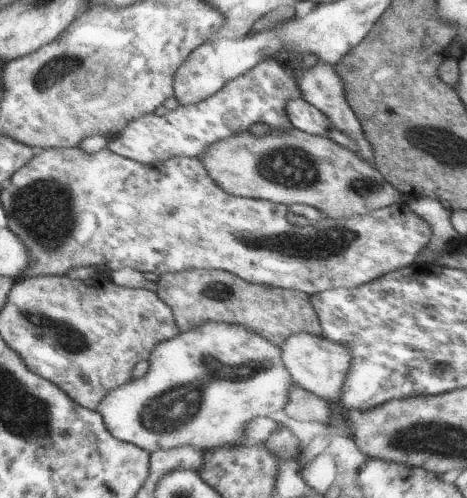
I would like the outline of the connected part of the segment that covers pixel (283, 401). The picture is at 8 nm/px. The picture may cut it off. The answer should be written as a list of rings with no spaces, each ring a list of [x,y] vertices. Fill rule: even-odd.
[[[202,324],[178,333],[176,338],[165,340],[157,347],[149,360],[149,369],[142,378],[130,380],[130,384],[114,388],[96,412],[101,413],[109,431],[119,441],[132,443],[146,449],[152,455],[156,451],[192,447],[199,451],[216,452],[218,448],[238,448],[247,437],[247,425],[260,416],[285,410],[289,393],[295,384],[286,370],[282,358],[282,345],[274,348],[265,336],[242,324]]]

